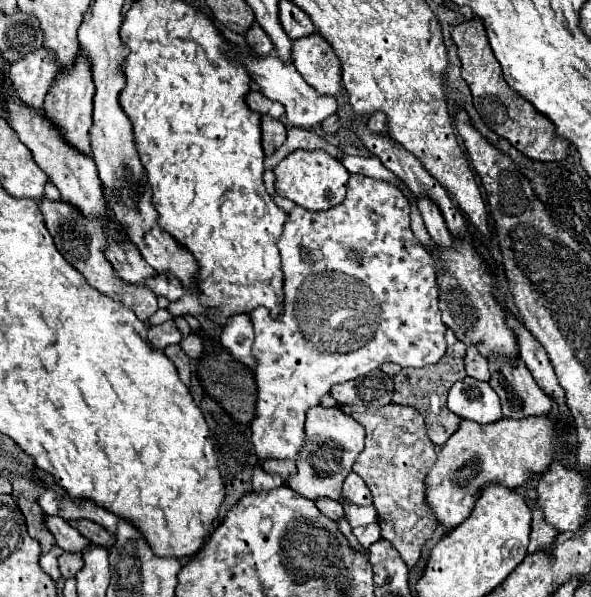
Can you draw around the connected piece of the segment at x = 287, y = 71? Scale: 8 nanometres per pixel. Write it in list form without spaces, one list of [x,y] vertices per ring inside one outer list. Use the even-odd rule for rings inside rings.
[[[241,47],[233,49],[233,55],[239,57],[239,61],[249,69],[251,79],[259,85],[261,93],[265,93],[269,99],[279,101],[285,105],[285,115],[289,125],[293,127],[303,127],[303,129],[311,129],[311,127],[319,127],[321,121],[325,121],[329,115],[337,113],[337,101],[333,97],[325,97],[319,95],[303,77],[301,73],[295,69],[295,65],[287,65],[281,63],[277,55],[271,57],[249,57]]]

